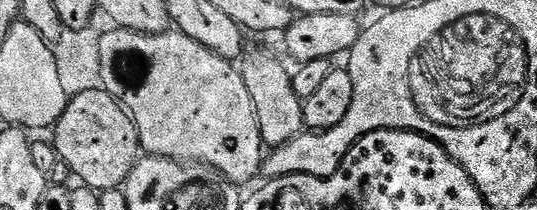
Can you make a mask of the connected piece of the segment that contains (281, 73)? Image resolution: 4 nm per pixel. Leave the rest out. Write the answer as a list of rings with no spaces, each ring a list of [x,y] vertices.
[[[254,48],[249,52],[250,49],[241,57],[240,71],[244,86],[248,86],[248,95],[256,106],[263,145],[273,150],[284,146],[286,142],[292,142],[292,138],[296,138],[306,128],[302,100],[294,89],[291,69],[286,69],[287,61],[281,55],[278,57],[270,48]]]

